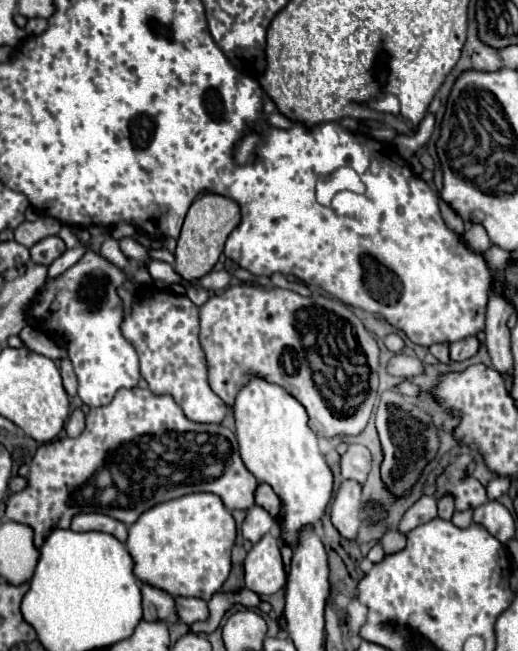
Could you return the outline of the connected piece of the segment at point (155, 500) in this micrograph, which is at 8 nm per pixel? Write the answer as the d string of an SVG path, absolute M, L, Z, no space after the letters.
M132 387L120 389L108 405L90 409L86 429L80 437L64 437L38 447L30 463L28 485L20 493L10 495L6 503L6 517L30 525L34 529L34 543L40 547L50 531L62 525L62 515L66 509L72 511L72 517L78 513L88 513L88 509L96 513L102 511L126 525L132 525L146 509L198 491L220 495L230 511L250 509L254 505L256 487L258 481L240 461L238 441L230 429L216 423L194 423L186 419L170 395L156 397L150 389Z

